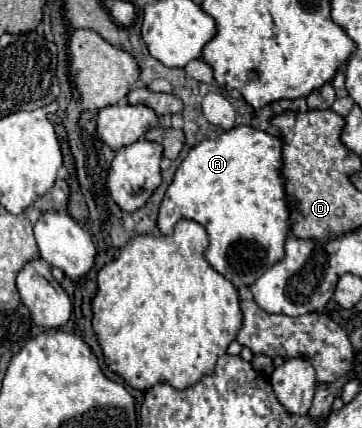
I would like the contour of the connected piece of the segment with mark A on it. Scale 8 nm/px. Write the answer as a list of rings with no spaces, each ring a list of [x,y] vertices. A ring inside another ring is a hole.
[[[246,125],[234,127],[234,129],[218,135],[216,139],[204,139],[204,141],[200,141],[198,145],[194,145],[190,149],[190,153],[186,155],[186,159],[176,169],[176,175],[174,175],[174,179],[172,179],[172,183],[170,183],[166,195],[164,195],[162,203],[160,203],[160,209],[158,209],[158,229],[160,229],[160,233],[162,235],[172,235],[172,229],[178,223],[178,219],[192,219],[192,221],[200,223],[206,229],[208,239],[210,239],[208,249],[204,251],[204,257],[212,265],[212,269],[218,271],[220,275],[224,275],[238,289],[244,287],[244,285],[252,285],[268,267],[272,267],[274,263],[278,263],[284,257],[284,239],[286,239],[286,235],[290,231],[290,225],[288,225],[288,217],[290,215],[288,215],[288,209],[286,209],[286,203],[284,203],[284,189],[282,189],[284,181],[280,177],[280,165],[282,165],[282,141],[278,137],[274,137],[274,135],[268,135],[264,131],[258,131],[258,129],[252,129],[252,127],[246,127]]]

